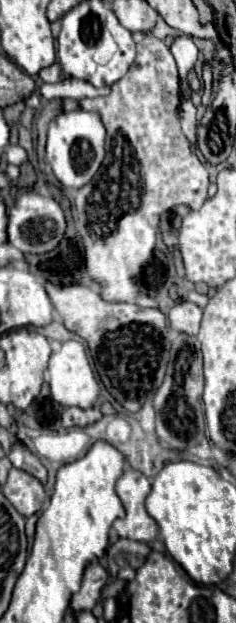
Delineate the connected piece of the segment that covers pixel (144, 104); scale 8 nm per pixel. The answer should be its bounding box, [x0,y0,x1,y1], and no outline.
[75,34,209,306]

